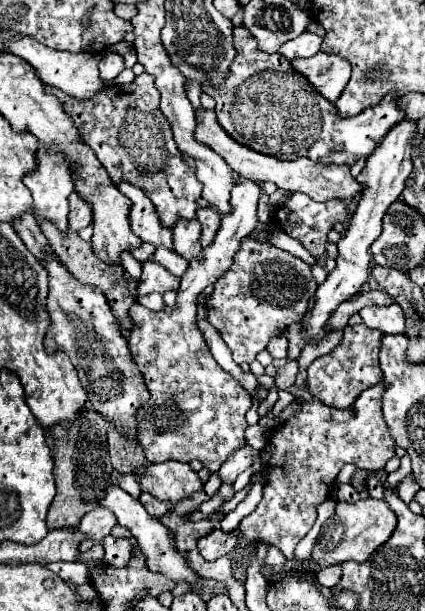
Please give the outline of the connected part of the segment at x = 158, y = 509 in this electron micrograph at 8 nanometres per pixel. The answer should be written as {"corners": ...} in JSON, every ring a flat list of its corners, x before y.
{"corners":[[147,491,141,493,139,501,141,501,143,507,147,509,147,513,153,515,153,517,161,517,163,513,167,513,167,511,171,509,171,503,167,503,167,501,159,501,159,499,155,499,151,493,147,493]]}

